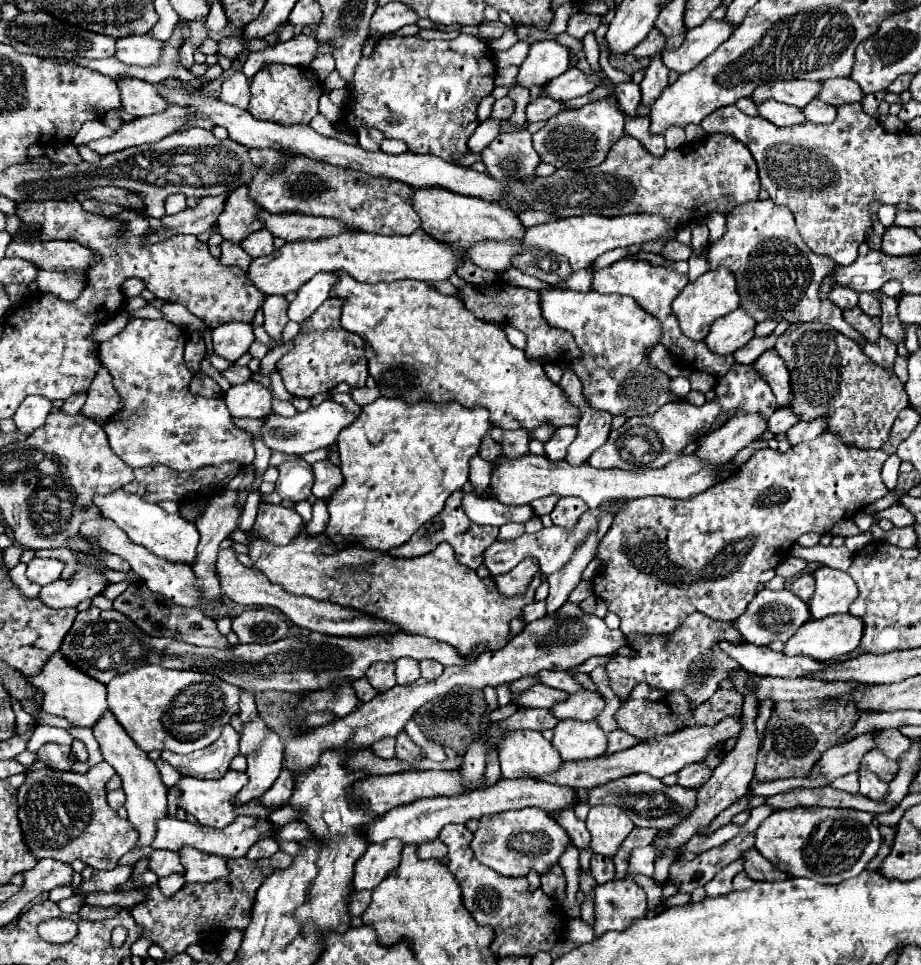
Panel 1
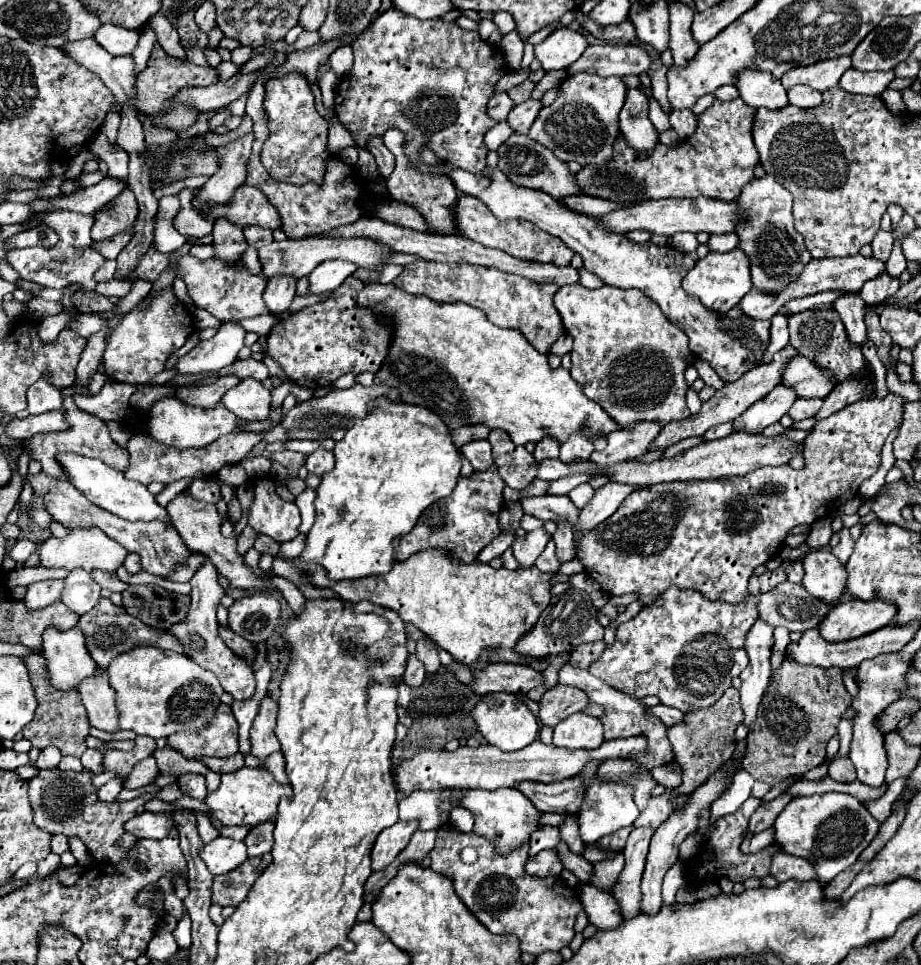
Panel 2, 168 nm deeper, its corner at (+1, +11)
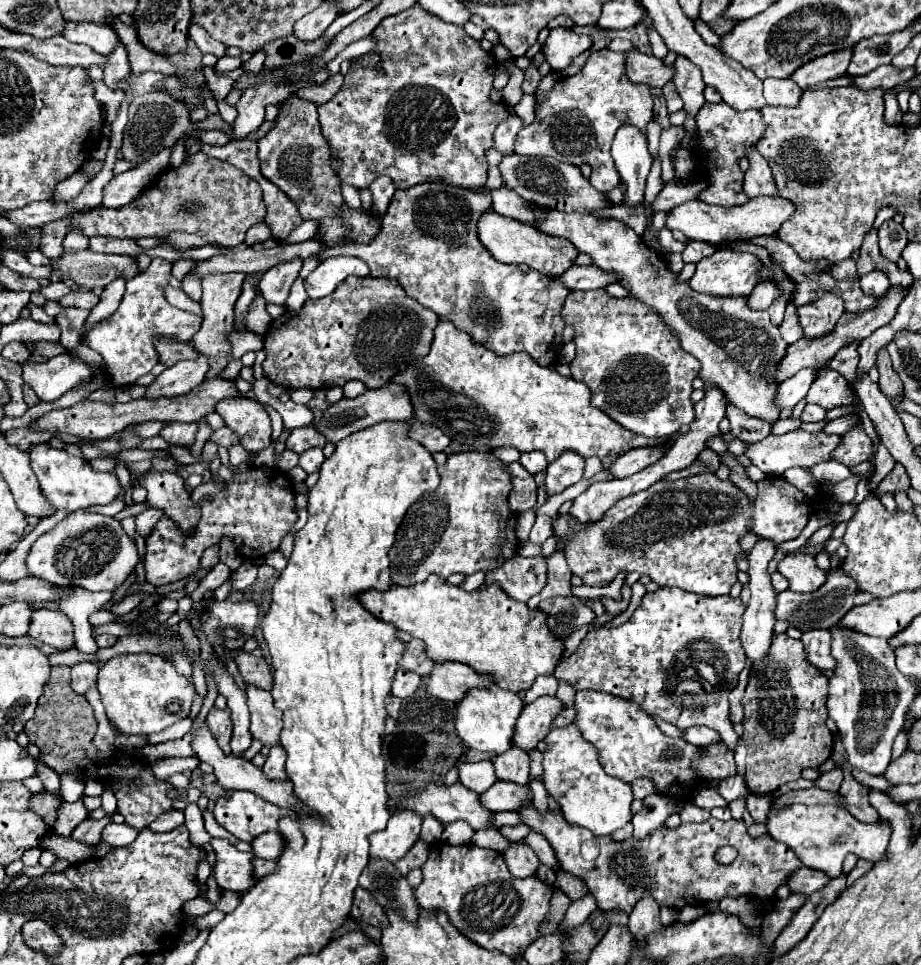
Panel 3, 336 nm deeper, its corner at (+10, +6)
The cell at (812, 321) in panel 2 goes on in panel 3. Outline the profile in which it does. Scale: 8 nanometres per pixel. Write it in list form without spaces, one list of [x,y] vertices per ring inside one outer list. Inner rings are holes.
[[[824,294],[824,298],[798,308],[806,338],[818,338],[832,332],[840,314],[844,314],[844,302],[840,302],[840,298],[836,298],[834,294]]]

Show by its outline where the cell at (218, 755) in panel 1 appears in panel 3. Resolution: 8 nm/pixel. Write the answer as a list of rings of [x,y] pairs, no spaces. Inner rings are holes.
[[[212,708],[208,712],[208,718],[206,718],[210,730],[214,732],[220,748],[230,754],[230,736],[232,736],[232,720],[230,720],[230,714],[228,714],[228,708],[224,710],[218,710],[218,708]]]

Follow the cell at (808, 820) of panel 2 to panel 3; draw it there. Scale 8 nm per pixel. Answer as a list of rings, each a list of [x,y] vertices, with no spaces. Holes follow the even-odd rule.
[[[792,804],[792,806],[784,806],[780,810],[770,810],[768,818],[766,818],[766,828],[774,840],[792,848],[804,866],[822,870],[830,878],[836,878],[842,874],[842,862],[848,852],[852,852],[858,858],[868,860],[872,864],[884,860],[888,840],[892,834],[892,828],[888,822],[864,824],[864,822],[856,820],[848,810],[830,806],[830,804],[828,806]]]

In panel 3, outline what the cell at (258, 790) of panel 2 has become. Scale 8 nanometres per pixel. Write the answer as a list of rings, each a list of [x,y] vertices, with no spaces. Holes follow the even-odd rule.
[[[232,792],[230,798],[220,798],[214,806],[216,822],[234,834],[238,840],[252,842],[258,834],[278,830],[278,820],[292,816],[292,810],[274,806],[252,792]]]

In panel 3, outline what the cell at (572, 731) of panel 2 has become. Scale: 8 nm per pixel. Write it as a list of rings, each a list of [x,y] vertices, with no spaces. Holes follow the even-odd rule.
[[[568,724],[564,728],[550,730],[550,734],[546,736],[542,766],[544,786],[548,794],[560,804],[562,814],[570,824],[588,828],[596,836],[606,836],[616,832],[618,828],[624,828],[632,820],[630,784],[616,780],[602,770],[596,748],[582,738],[576,726]]]

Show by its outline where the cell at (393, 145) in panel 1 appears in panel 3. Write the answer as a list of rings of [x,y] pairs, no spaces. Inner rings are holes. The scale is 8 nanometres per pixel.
[[[444,182],[416,184],[408,190],[396,190],[388,212],[382,218],[382,230],[372,244],[334,246],[322,250],[320,254],[316,254],[316,258],[324,260],[338,254],[358,256],[370,266],[370,276],[398,280],[408,296],[434,310],[440,320],[452,320],[454,326],[470,334],[476,344],[488,346],[488,350],[500,356],[508,356],[512,352],[526,352],[540,366],[552,366],[558,360],[558,350],[562,346],[564,320],[560,318],[560,306],[564,306],[564,298],[570,294],[570,290],[564,288],[558,278],[542,276],[526,264],[502,264],[494,260],[492,254],[484,250],[484,244],[476,234],[476,222],[480,220],[480,214],[486,214],[490,210],[492,196],[488,190],[468,190],[448,186]],[[492,314],[498,314],[498,324],[486,326],[486,322],[492,320]]]

